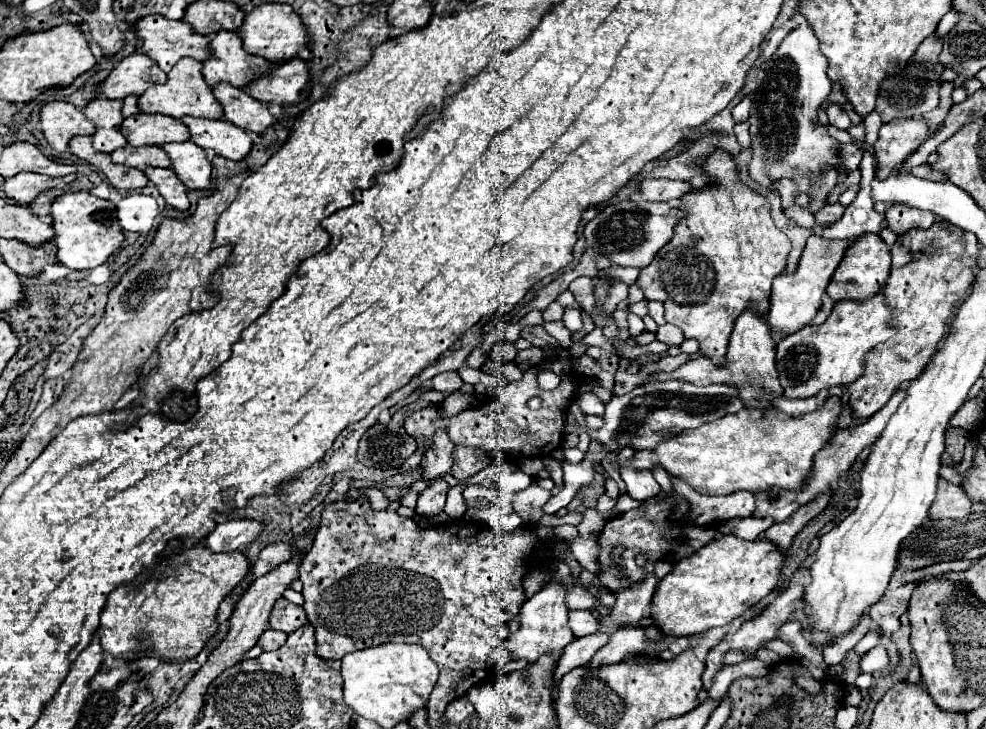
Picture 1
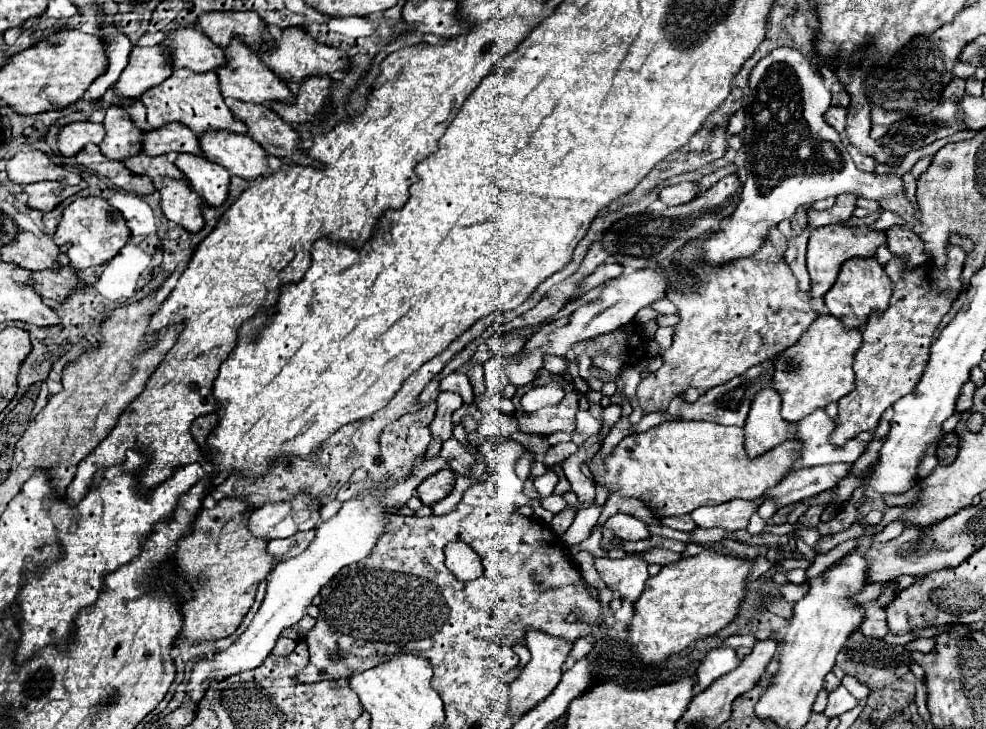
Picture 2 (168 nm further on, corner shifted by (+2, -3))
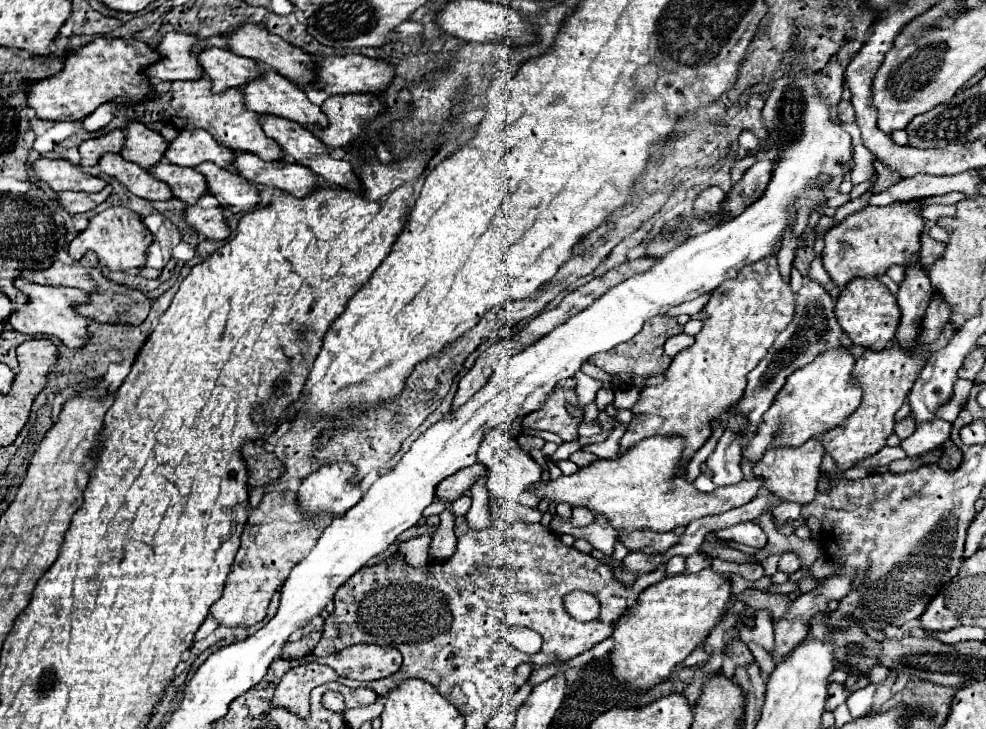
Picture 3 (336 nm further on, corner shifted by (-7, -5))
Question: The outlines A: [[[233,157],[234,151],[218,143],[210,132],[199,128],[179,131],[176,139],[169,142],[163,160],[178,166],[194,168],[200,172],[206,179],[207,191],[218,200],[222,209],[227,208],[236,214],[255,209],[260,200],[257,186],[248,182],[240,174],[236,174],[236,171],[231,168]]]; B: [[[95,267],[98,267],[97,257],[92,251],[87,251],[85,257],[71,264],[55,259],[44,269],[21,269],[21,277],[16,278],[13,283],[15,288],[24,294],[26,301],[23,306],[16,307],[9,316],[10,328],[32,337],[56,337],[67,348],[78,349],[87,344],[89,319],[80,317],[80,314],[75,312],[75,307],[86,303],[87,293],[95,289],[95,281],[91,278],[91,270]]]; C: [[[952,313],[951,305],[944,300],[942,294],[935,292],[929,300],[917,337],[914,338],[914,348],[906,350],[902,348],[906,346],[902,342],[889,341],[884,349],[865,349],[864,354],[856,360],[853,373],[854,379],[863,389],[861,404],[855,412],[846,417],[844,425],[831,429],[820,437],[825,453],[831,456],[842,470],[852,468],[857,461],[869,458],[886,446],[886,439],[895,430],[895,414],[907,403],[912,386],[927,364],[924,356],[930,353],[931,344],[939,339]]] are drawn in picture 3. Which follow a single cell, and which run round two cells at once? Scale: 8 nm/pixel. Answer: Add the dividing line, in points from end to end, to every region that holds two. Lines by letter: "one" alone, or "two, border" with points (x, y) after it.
A: two, border (193, 167), (204, 161), (211, 161), (221, 167), (228, 166), (230, 168)
B: two, border (20, 277), (42, 284), (78, 287), (87, 292)
C: one

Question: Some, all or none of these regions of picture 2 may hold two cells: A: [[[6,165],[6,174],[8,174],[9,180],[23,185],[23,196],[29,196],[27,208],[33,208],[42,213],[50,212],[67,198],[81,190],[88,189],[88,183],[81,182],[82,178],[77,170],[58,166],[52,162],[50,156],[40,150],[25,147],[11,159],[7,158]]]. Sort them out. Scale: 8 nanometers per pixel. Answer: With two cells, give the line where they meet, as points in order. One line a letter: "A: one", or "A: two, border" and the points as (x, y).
A: two, border (81, 182), (70, 185), (61, 181), (43, 180), (23, 185)

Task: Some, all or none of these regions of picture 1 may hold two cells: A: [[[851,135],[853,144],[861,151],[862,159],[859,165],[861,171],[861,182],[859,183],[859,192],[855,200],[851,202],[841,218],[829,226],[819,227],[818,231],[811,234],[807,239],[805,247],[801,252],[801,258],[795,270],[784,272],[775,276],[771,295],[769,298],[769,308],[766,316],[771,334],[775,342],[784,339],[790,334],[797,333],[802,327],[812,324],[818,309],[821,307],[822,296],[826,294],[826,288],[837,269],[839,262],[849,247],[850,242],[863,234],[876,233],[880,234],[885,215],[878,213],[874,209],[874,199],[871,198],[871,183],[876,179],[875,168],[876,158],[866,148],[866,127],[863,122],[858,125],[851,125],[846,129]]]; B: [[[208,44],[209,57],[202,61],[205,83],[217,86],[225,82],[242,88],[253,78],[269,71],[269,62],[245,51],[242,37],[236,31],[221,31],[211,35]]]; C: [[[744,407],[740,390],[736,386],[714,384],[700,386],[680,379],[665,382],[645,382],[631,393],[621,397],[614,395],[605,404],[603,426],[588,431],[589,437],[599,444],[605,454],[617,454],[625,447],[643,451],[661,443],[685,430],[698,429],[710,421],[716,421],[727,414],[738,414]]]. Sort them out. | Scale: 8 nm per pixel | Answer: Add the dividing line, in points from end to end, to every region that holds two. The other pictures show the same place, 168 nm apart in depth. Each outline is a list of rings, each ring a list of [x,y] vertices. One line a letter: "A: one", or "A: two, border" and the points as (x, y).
A: two, border (816, 233), (822, 238), (829, 240), (843, 239), (849, 242)
B: one
C: one

